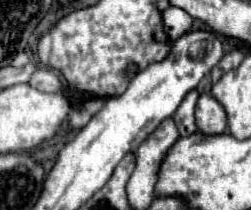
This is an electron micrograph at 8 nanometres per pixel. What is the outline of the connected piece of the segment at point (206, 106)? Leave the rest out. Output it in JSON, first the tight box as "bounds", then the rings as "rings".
{"bounds":[195,95,227,135],"rings":[[[201,95],[195,109],[197,129],[203,135],[223,135],[227,129],[227,113],[211,95]]]}

